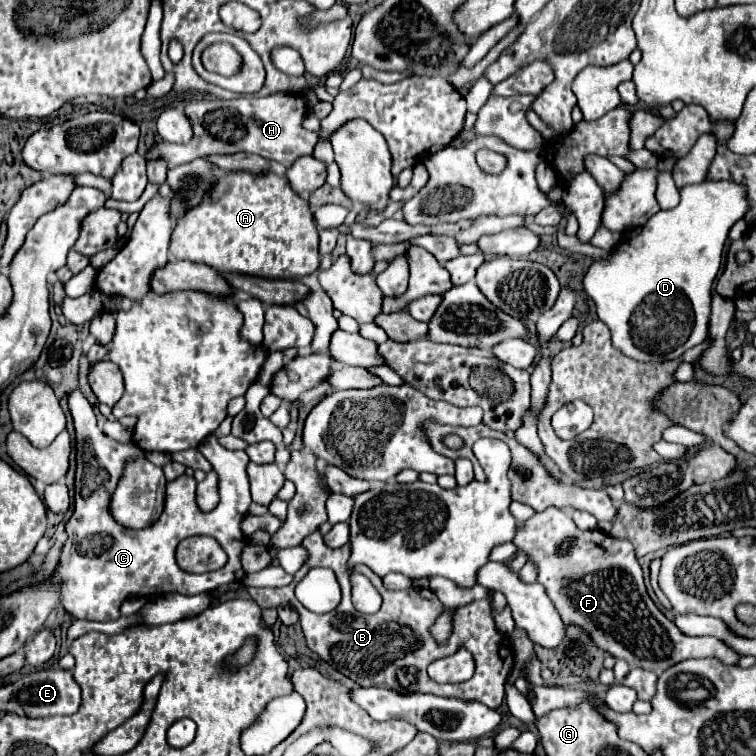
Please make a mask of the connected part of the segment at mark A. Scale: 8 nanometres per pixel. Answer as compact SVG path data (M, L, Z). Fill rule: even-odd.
M229 172L217 180L201 206L177 222L169 252L173 260L207 264L221 274L289 280L317 272L319 232L309 202L291 192L285 176Z

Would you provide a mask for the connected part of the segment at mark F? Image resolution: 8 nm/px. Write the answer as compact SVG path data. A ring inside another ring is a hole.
M547 508L519 526L513 542L535 560L539 582L547 588L547 596L563 622L587 630L601 650L615 658L625 658L629 666L661 674L687 658L713 656L723 664L739 662L741 656L727 644L721 644L715 636L685 636L683 632L677 632L673 620L669 620L649 598L635 548L627 540L613 540L613 536L601 530L583 532L573 524L569 514L559 508ZM565 542L569 542L569 548L561 550Z

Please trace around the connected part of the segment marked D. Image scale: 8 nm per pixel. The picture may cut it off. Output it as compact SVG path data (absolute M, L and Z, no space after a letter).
M705 180L701 184L693 184L693 186L685 186L679 190L681 192L681 202L679 206L671 208L671 210L661 210L657 212L655 216L651 216L647 220L647 224L641 228L641 232L635 236L635 238L629 238L621 244L617 244L609 256L607 262L593 262L591 268L587 270L585 278L583 278L583 288L585 292L593 298L593 302L597 304L597 314L599 314L599 320L605 322L611 330L611 340L613 340L613 346L637 360L637 362L667 362L667 360L679 360L683 356L685 350L701 344L707 334L709 334L709 316L711 316L711 290L713 290L713 282L717 278L717 272L721 268L721 254L723 254L723 248L725 248L725 242L727 242L727 234L731 230L731 226L741 220L745 216L745 212L749 210L749 200L745 200L745 186L743 184L737 184L737 182L731 182L731 180Z

